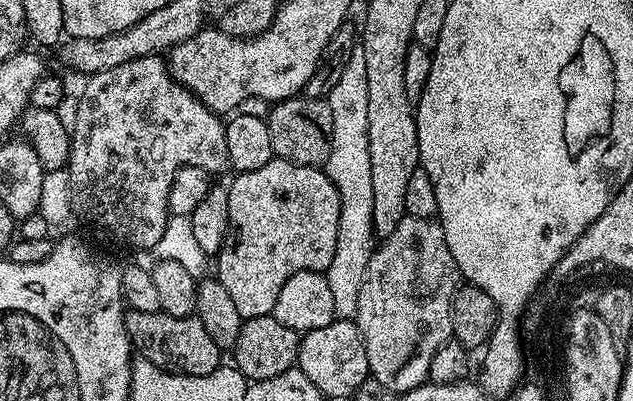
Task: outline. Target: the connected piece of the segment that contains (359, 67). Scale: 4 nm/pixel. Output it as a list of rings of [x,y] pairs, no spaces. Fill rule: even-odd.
[[[356,51],[352,55],[352,59],[346,64],[340,79],[336,82],[336,87],[332,87],[328,94],[328,100],[332,111],[332,143],[324,171],[328,179],[332,179],[340,195],[340,227],[336,235],[336,251],[332,255],[332,263],[324,272],[328,279],[328,287],[332,287],[332,300],[336,307],[335,318],[354,319],[358,315],[360,287],[364,283],[370,254],[376,248],[376,234],[372,223],[372,163],[368,159],[368,71],[364,67],[362,52]]]

